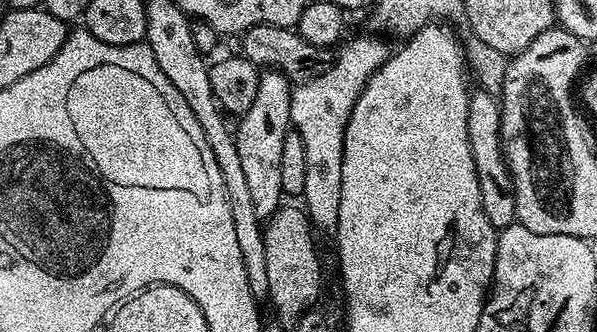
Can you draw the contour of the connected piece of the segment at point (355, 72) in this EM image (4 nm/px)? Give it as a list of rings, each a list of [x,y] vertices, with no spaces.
[[[370,35],[364,40],[348,39],[334,53],[321,75],[296,83],[291,94],[291,126],[301,134],[301,142],[305,142],[305,190],[301,200],[312,225],[320,233],[334,234],[337,218],[341,218],[343,147],[353,108],[365,90],[367,79],[390,58],[393,51],[392,45],[387,45],[382,35]]]

